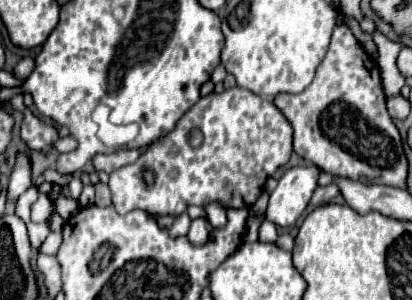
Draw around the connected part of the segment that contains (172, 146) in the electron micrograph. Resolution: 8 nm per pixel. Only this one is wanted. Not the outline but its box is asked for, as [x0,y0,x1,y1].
[108,87,292,217]

